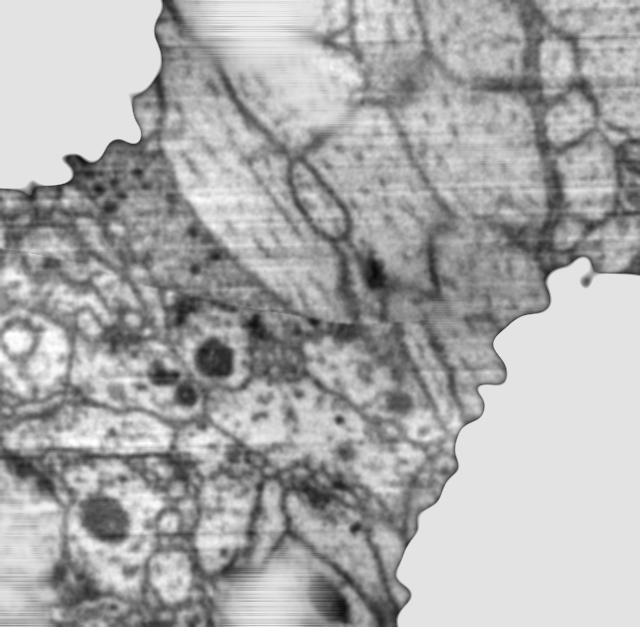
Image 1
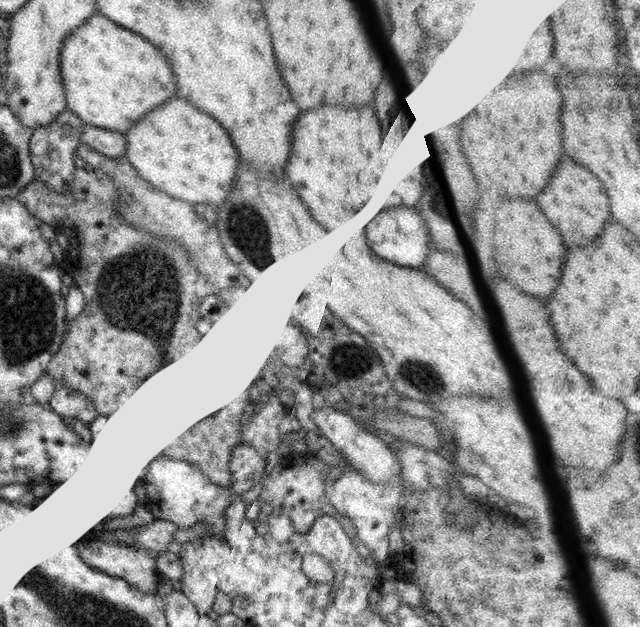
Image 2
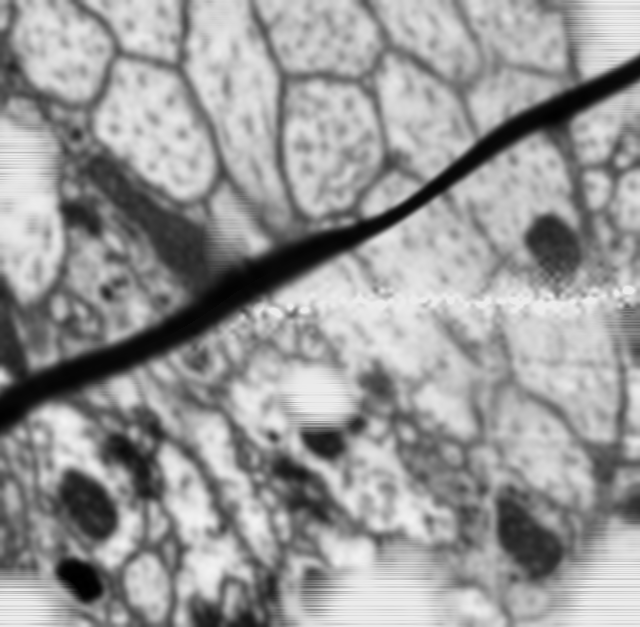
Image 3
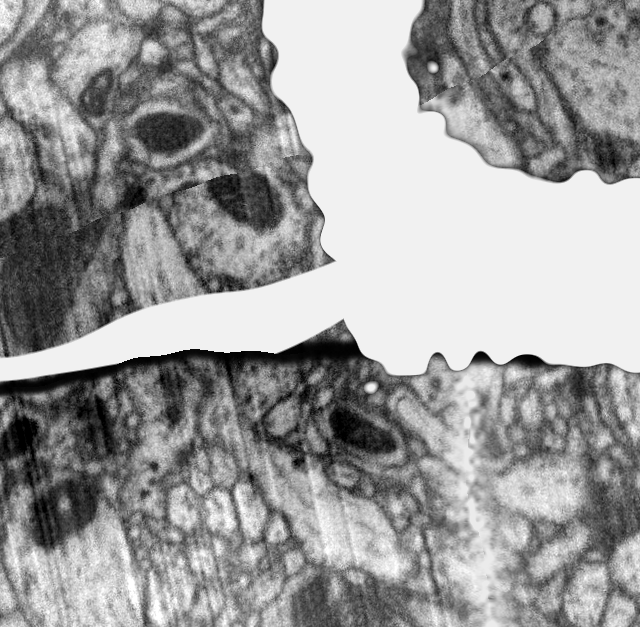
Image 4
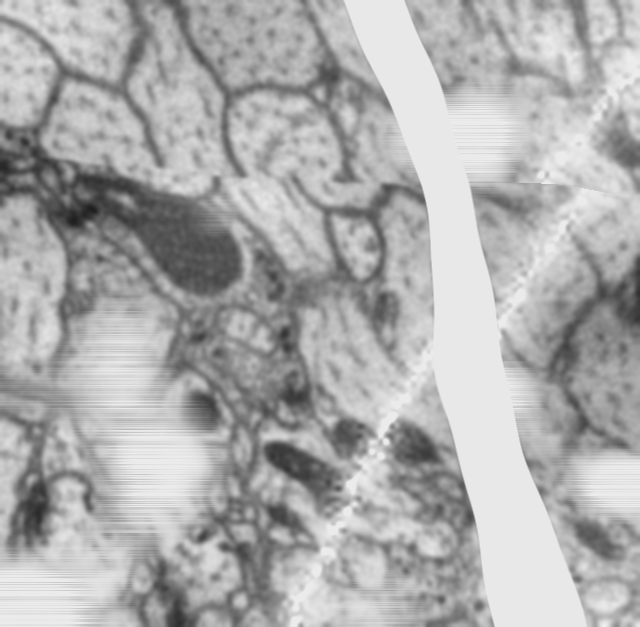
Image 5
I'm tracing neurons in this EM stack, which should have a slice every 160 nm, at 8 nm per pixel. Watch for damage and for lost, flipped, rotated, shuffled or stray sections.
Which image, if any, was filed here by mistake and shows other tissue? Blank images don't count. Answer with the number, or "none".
4

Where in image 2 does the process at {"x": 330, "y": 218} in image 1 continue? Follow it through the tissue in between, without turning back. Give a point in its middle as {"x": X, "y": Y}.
{"x": 397, "y": 234}

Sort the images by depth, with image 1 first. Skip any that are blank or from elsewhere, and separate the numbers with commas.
1, 3, 5, 2

